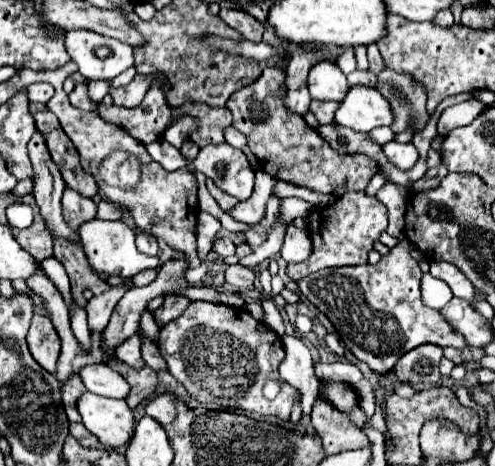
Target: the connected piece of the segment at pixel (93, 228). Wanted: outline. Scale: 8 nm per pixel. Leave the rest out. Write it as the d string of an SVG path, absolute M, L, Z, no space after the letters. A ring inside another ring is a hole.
M92 219L92 221L86 221L78 229L78 233L80 233L80 241L82 241L82 247L84 247L88 263L92 265L94 271L98 271L102 275L134 277L142 269L158 267L158 256L146 257L144 253L140 253L136 249L134 231L124 221L100 221L100 219Z

